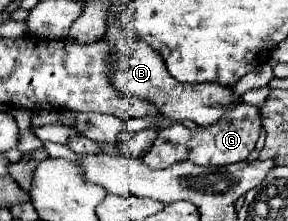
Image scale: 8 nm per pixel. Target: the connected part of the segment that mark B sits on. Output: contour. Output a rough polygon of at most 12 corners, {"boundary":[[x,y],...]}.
{"boundary":[[145,41],[115,45],[113,83],[175,121],[215,125],[241,103],[233,87],[175,81]]}

